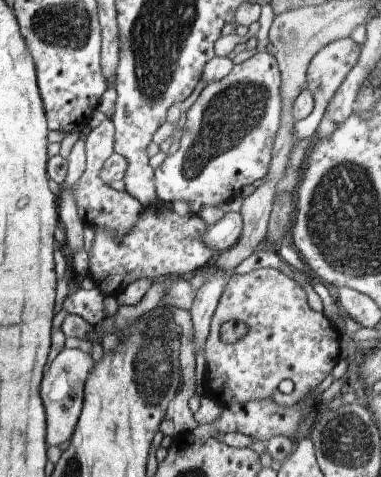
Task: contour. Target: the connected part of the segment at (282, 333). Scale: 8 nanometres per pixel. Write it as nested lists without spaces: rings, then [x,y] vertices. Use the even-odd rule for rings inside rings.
[[[272,268],[255,269],[246,275],[231,275],[218,305],[210,320],[210,333],[204,344],[206,370],[204,375],[204,392],[218,405],[247,403],[250,400],[270,398],[281,406],[293,406],[305,399],[311,391],[332,373],[339,361],[341,335],[324,313],[314,311],[308,305],[306,292],[295,279],[291,280],[285,273]],[[225,321],[242,321],[247,326],[247,333],[235,343],[223,343],[219,333]],[[290,379],[295,389],[284,395],[279,391],[279,383]]]

